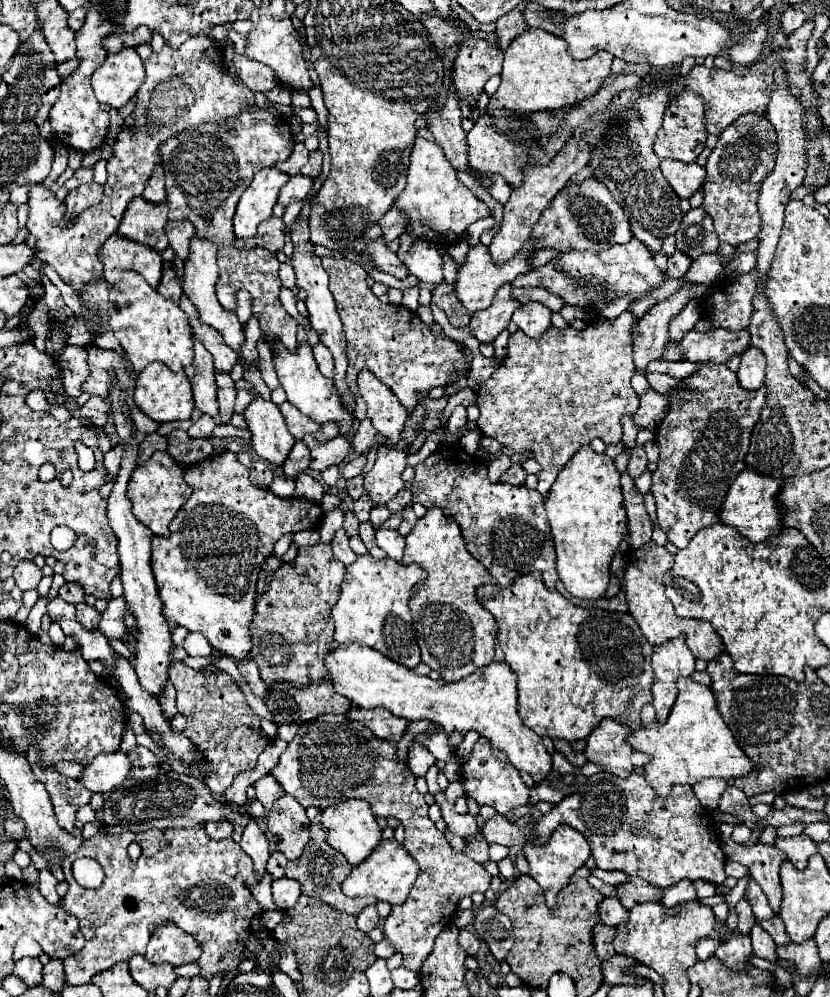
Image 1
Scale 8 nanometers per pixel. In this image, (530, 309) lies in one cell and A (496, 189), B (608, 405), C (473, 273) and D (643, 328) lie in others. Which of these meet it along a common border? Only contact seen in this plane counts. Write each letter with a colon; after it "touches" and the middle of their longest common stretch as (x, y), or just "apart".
A: apart
B: touches (533, 337)
C: apart
D: apart

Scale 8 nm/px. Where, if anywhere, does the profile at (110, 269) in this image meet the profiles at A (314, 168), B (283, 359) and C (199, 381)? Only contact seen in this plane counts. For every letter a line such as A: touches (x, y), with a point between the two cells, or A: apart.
A: apart
B: apart
C: apart

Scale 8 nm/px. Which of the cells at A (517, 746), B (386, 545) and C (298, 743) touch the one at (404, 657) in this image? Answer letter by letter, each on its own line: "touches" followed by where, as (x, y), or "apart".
A: touches (379, 652)
B: touches (393, 559)
C: apart

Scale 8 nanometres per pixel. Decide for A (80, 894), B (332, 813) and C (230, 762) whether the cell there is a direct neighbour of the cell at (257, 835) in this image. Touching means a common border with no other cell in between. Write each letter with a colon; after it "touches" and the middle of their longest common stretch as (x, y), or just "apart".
A: touches (250, 859)
B: apart
C: apart

